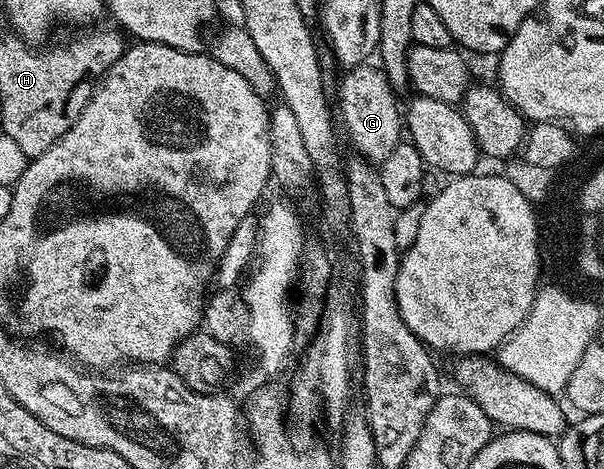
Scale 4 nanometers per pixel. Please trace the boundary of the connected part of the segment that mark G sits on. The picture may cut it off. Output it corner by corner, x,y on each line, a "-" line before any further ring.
366,62
359,68
350,68
344,73
345,77
341,80
341,89
337,92
337,102
335,98
335,108
341,111
339,114
339,124
345,127
345,136
353,143
353,148
358,157
364,158
370,162
379,162
383,158
387,158
387,154
391,154
391,150
395,150
397,144
403,140
403,112
399,107
397,109
398,93
387,82
385,73
380,67
374,66
372,63

